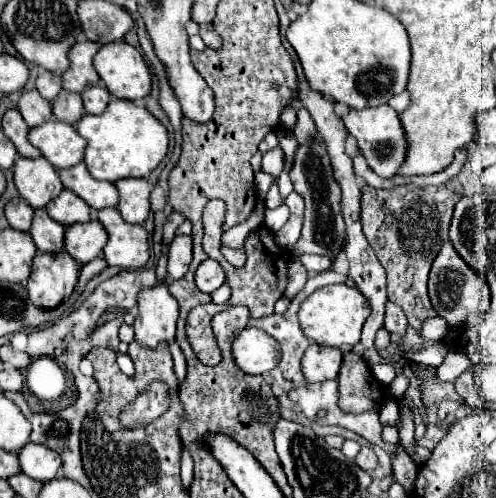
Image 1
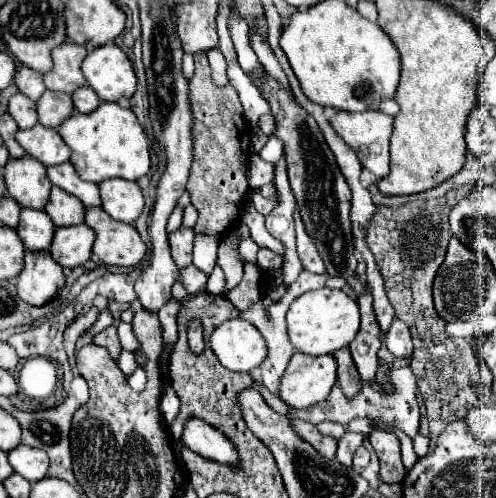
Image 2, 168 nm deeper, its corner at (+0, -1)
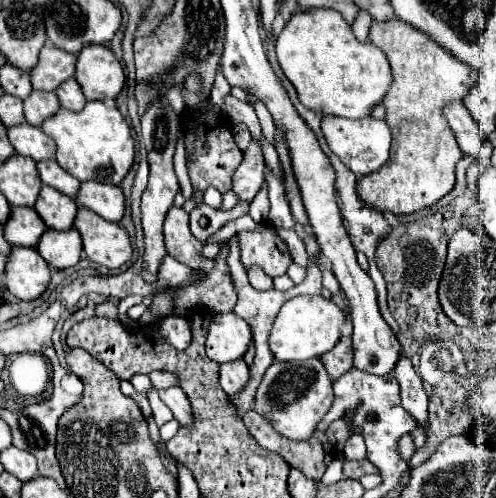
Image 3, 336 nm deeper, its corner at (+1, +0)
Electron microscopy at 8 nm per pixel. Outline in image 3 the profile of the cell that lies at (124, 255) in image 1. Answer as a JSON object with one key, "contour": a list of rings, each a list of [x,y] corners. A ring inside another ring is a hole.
{"contour":[[[84,206],[78,208],[74,226],[82,236],[82,246],[90,260],[106,268],[120,268],[130,260],[132,242],[124,226],[106,222]]]}

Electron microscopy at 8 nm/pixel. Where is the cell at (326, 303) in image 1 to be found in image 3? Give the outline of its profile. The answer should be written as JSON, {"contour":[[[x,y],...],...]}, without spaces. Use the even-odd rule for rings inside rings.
{"contour":[[[296,296],[288,300],[272,326],[270,348],[280,362],[288,360],[310,360],[332,350],[342,338],[342,324],[346,322],[346,312],[324,296]]]}

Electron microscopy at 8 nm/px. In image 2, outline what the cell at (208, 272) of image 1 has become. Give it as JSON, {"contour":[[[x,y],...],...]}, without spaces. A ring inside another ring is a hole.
{"contour":[[[187,265],[179,271],[179,281],[183,283],[183,287],[189,291],[189,293],[197,293],[201,287],[205,287],[207,283],[207,275],[201,273],[195,265]]]}

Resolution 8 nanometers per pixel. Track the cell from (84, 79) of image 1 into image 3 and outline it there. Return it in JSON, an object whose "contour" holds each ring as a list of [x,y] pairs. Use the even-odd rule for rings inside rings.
{"contour":[[[46,44],[40,52],[40,60],[30,72],[34,90],[56,90],[62,82],[74,78],[76,74],[76,56]]]}

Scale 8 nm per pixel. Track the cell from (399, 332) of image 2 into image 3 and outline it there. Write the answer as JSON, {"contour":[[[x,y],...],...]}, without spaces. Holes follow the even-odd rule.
{"contour":[[[402,352],[396,368],[394,368],[394,376],[400,384],[400,392],[402,392],[402,404],[404,408],[418,420],[418,422],[426,422],[428,420],[428,396],[422,388],[422,380],[414,370],[412,360]]]}

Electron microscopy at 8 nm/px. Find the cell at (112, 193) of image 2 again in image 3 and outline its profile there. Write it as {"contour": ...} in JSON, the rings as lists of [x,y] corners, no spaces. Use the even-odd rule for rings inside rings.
{"contour":[[[82,182],[76,202],[94,210],[108,222],[120,222],[126,210],[126,198],[122,188],[100,182]]]}

